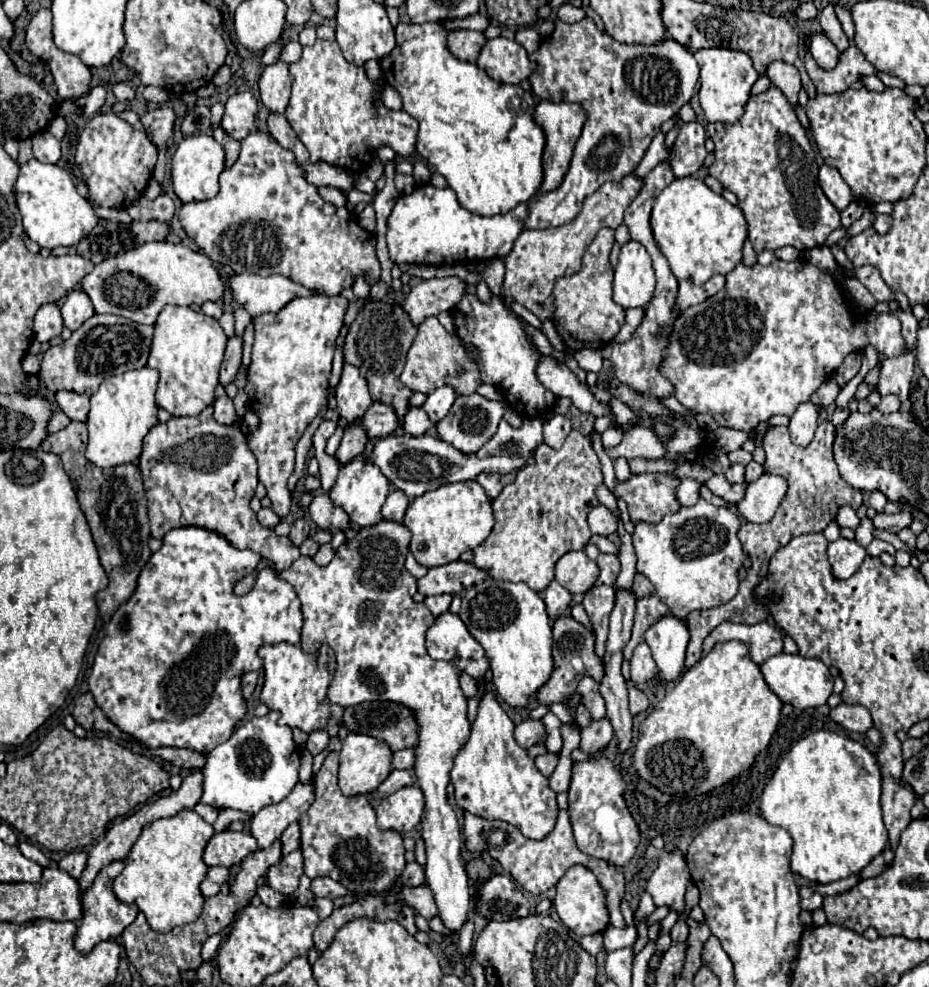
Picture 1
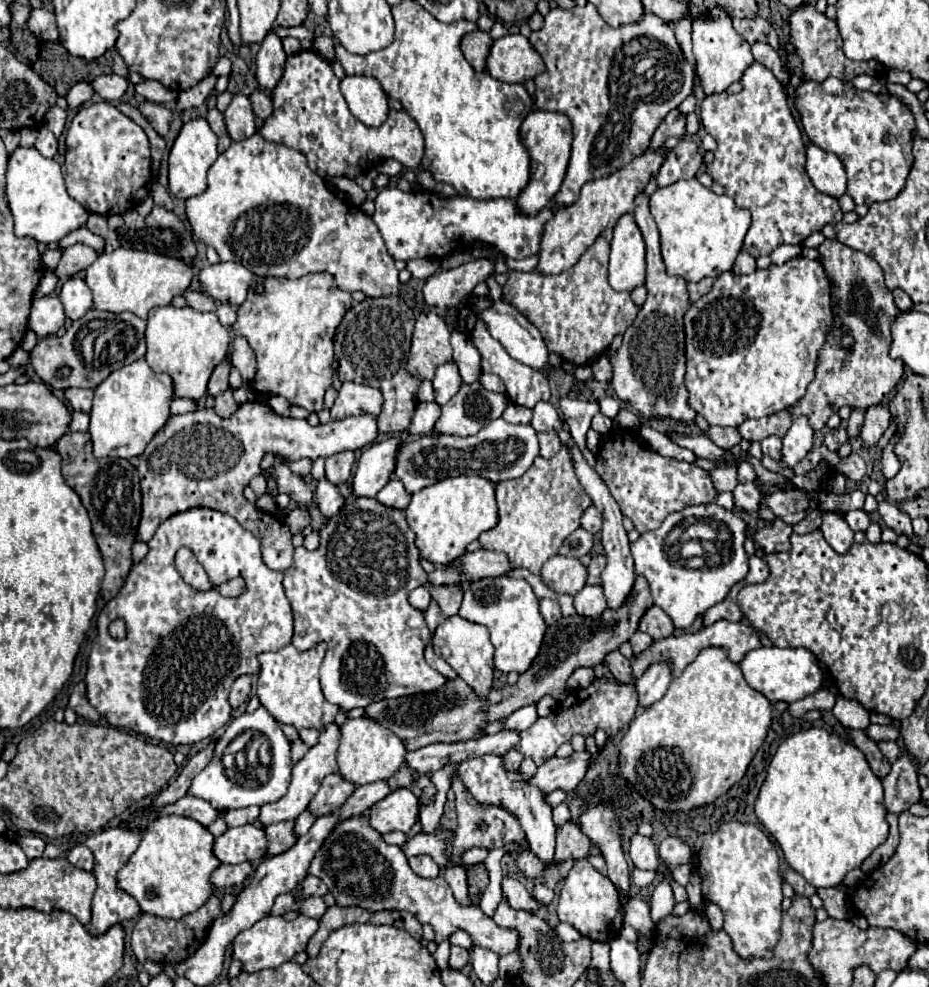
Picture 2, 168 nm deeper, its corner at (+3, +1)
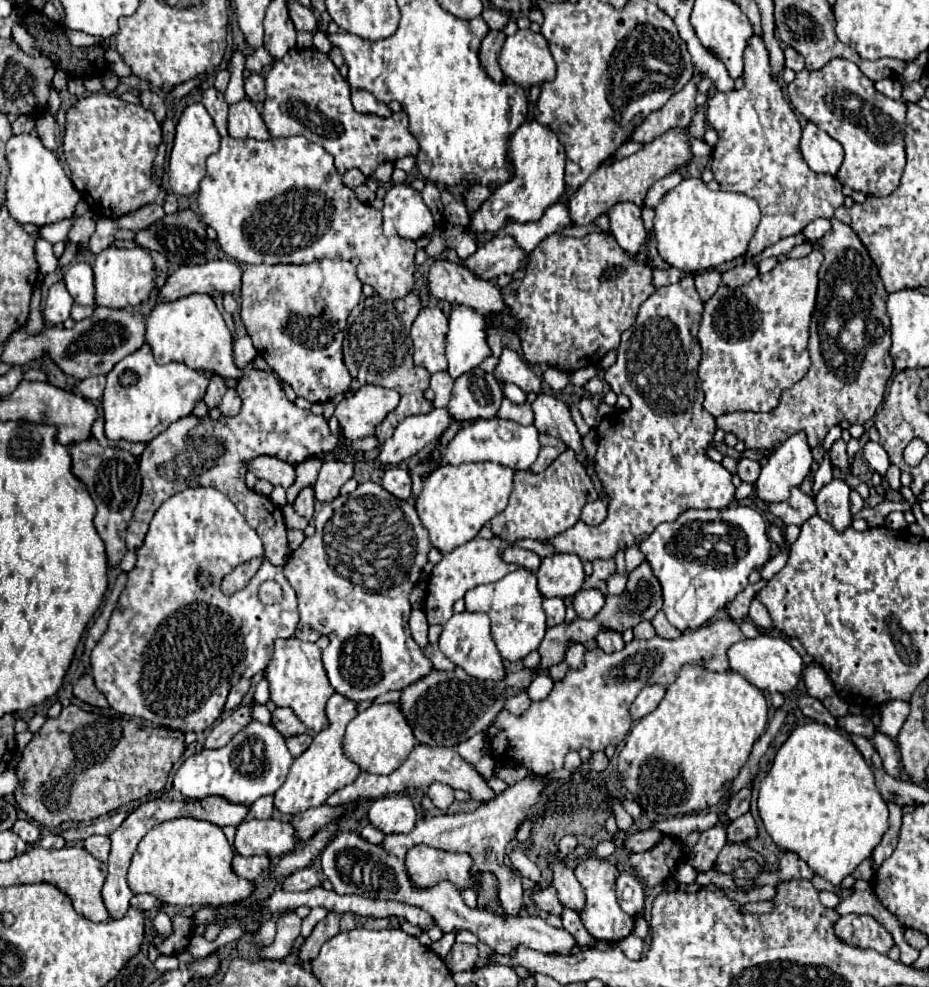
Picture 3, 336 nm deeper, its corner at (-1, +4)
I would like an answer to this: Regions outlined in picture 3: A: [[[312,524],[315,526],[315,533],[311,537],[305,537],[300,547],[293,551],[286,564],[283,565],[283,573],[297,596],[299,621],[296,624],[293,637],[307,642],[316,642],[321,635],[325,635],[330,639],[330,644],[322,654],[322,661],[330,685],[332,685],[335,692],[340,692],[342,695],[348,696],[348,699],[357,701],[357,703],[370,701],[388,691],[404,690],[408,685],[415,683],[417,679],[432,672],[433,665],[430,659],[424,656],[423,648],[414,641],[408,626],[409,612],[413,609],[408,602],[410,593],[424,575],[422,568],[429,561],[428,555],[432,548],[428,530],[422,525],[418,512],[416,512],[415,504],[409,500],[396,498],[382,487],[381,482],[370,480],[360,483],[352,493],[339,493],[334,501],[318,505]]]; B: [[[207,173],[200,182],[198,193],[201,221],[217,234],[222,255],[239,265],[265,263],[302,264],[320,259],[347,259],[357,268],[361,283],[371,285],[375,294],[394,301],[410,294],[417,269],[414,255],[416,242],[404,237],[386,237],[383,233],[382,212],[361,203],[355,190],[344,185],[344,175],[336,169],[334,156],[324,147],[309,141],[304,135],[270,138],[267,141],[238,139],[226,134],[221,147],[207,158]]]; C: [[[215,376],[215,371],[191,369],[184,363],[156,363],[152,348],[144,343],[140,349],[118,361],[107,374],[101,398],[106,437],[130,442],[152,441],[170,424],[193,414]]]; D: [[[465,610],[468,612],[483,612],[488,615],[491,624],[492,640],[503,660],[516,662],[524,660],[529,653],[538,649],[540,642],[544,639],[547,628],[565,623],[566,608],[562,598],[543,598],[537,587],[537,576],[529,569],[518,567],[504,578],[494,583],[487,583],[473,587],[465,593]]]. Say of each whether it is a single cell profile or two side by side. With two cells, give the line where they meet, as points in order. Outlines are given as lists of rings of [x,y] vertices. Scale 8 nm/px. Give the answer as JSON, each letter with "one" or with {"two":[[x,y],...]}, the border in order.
{"A":"one","B":"one","C":"one","D":{"two":[[543,598],[542,607],[547,627]]}}

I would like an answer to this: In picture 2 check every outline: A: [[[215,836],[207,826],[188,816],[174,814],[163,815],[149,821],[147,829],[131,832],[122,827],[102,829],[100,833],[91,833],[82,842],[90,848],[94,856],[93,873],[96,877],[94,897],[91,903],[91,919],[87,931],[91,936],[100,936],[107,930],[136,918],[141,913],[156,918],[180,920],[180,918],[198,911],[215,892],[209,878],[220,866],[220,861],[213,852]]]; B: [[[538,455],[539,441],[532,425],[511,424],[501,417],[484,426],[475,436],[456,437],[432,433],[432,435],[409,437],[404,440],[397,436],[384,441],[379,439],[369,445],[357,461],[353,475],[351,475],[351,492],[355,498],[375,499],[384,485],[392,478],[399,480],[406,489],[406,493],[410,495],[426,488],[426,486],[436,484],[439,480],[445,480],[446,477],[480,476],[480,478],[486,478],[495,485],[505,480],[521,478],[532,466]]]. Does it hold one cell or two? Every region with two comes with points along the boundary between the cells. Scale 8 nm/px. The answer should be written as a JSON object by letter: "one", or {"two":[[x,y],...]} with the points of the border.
{"A":{"two":[[145,830],[137,848],[116,875],[116,885],[123,889],[139,905],[141,912]]},"B":{"two":[[402,440],[396,446],[393,463],[394,477]]}}

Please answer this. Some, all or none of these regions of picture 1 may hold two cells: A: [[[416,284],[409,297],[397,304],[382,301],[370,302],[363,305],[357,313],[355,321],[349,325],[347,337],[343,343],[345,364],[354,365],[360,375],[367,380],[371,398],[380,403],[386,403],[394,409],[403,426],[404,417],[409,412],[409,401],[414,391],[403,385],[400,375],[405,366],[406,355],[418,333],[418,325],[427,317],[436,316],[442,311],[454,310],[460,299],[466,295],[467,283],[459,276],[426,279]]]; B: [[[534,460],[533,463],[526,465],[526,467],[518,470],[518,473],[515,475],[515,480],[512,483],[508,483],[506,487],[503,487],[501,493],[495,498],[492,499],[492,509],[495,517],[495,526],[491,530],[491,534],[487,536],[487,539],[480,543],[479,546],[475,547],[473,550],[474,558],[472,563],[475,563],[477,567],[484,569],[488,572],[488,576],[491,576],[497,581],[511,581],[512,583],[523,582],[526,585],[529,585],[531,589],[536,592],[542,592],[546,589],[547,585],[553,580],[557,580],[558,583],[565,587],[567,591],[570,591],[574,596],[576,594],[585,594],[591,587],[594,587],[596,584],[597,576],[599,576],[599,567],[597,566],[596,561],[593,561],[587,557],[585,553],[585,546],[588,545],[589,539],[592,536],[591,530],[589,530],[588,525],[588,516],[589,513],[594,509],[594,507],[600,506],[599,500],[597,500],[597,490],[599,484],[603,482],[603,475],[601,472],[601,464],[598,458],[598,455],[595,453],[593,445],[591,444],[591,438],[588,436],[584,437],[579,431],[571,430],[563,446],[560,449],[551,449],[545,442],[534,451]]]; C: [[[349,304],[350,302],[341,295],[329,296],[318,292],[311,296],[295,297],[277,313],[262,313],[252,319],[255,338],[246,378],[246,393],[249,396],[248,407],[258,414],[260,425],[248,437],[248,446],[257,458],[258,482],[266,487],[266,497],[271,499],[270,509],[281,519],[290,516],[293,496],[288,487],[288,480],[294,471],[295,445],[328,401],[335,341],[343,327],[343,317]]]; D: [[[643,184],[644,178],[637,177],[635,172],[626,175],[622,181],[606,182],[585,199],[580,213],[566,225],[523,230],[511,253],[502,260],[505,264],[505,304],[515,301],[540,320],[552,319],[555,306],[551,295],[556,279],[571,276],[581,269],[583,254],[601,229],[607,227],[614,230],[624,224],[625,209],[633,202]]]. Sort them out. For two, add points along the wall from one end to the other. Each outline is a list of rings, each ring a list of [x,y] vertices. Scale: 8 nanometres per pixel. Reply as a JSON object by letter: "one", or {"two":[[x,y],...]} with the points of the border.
{"A":{"two":[[402,303],[401,306],[408,317],[417,326]]},"B":{"two":[[583,550],[574,549],[565,552],[553,567],[554,579]]},"C":"one","D":"one"}

